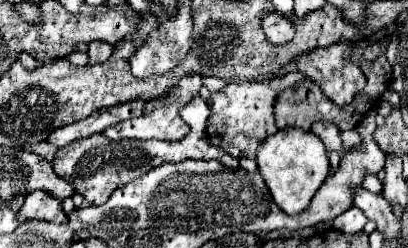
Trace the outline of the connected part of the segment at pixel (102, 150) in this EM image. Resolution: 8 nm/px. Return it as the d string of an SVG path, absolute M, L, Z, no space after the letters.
M190 132L184 140L180 142L162 142L162 140L152 140L152 142L106 142L106 138L90 136L90 142L86 140L76 140L74 144L68 144L56 152L54 160L54 172L72 182L76 192L84 196L88 204L104 204L116 188L122 188L124 184L132 182L134 178L146 174L148 170L164 164L164 162L182 162L182 160L222 160L230 168L238 168L238 160L222 152L220 148L212 148L210 142L206 140L204 134Z

